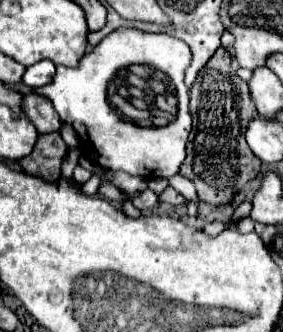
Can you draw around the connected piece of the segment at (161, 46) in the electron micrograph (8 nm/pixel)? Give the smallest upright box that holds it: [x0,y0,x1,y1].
[34,28,192,178]

